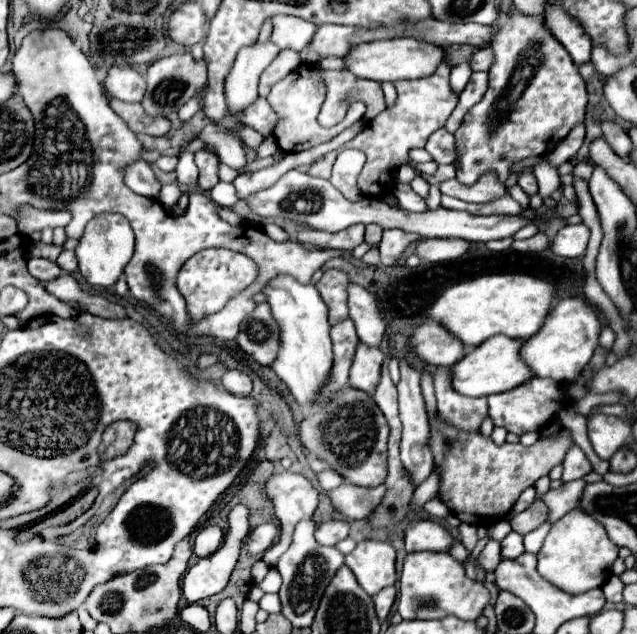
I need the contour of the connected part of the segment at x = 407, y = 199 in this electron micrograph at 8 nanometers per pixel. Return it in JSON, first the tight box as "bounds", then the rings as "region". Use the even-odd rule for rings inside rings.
{"bounds":[394,184,428,212],"region":[[[396,184],[394,196],[396,196],[400,208],[404,208],[404,210],[410,210],[410,212],[424,212],[424,210],[428,210],[426,200],[420,198],[420,196],[410,188],[410,184]]]}

